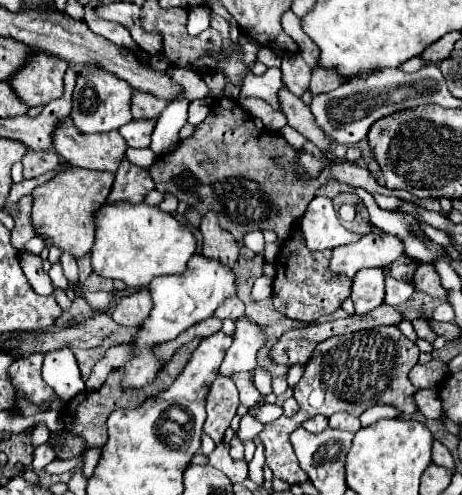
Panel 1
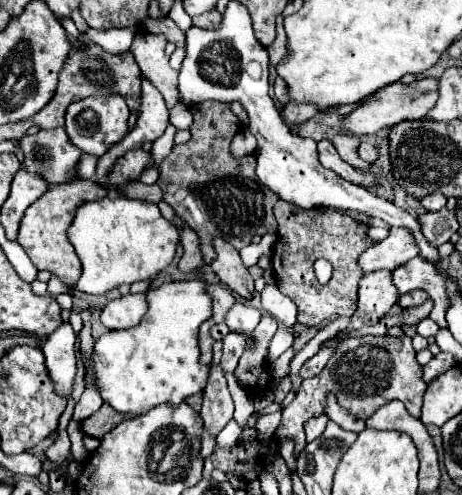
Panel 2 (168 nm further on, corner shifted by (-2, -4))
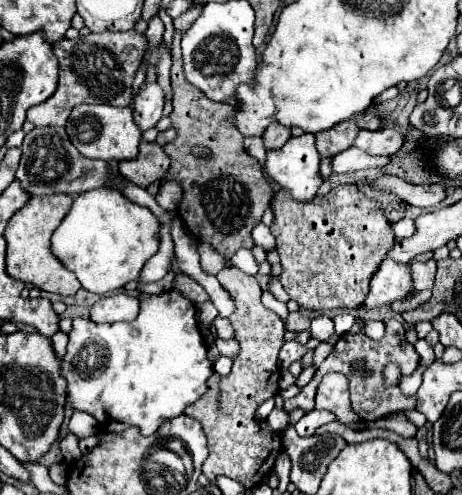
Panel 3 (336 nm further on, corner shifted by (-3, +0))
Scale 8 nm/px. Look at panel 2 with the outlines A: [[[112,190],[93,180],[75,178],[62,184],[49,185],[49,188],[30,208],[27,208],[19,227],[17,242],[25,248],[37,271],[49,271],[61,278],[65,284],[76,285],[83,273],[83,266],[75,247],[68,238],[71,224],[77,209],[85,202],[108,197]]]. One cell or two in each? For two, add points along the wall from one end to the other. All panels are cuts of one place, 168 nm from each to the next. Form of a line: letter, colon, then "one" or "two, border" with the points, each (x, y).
A: one

